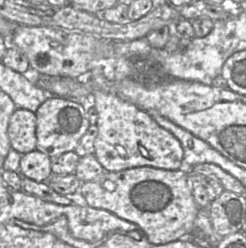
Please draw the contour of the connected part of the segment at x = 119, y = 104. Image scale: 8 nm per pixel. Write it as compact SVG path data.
M100 68L77 78L85 78L93 86L92 96L98 116L94 156L105 171L118 172L143 166L178 170L183 166L184 152L179 140L159 126L147 112L118 97L115 84L119 82L108 81Z

